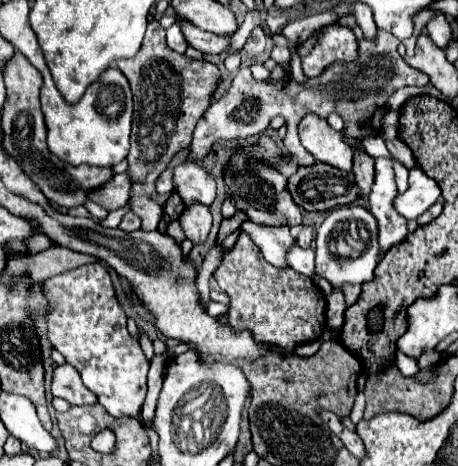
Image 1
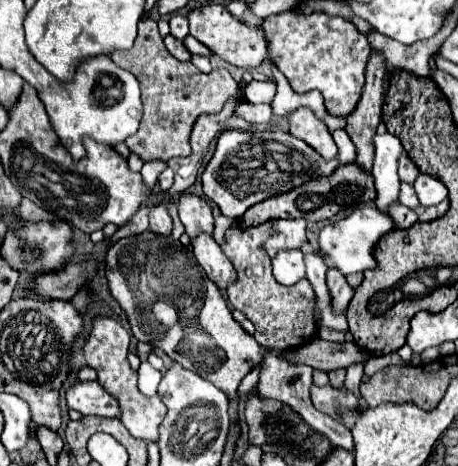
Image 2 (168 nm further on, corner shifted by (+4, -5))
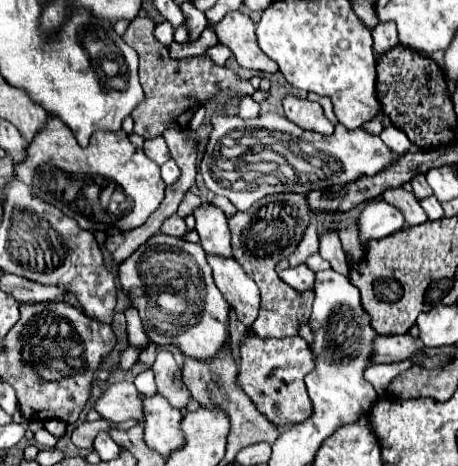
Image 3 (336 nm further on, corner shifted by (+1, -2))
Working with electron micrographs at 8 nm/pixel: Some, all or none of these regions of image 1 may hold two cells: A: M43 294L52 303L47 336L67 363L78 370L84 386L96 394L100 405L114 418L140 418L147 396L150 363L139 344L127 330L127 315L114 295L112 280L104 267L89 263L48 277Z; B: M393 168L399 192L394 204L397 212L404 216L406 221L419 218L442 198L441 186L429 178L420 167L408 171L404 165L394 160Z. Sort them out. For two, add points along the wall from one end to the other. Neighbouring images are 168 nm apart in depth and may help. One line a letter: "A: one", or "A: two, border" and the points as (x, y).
A: one
B: two, border (409, 171), (408, 187), (399, 194)

